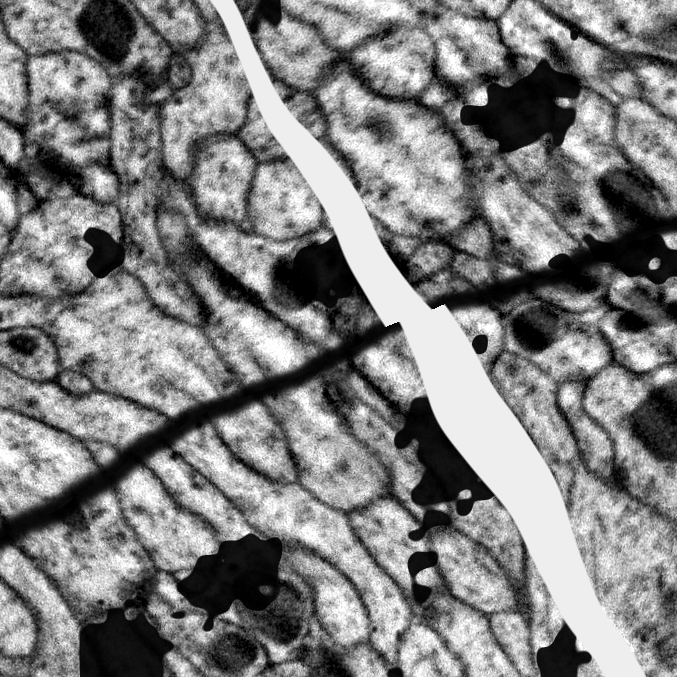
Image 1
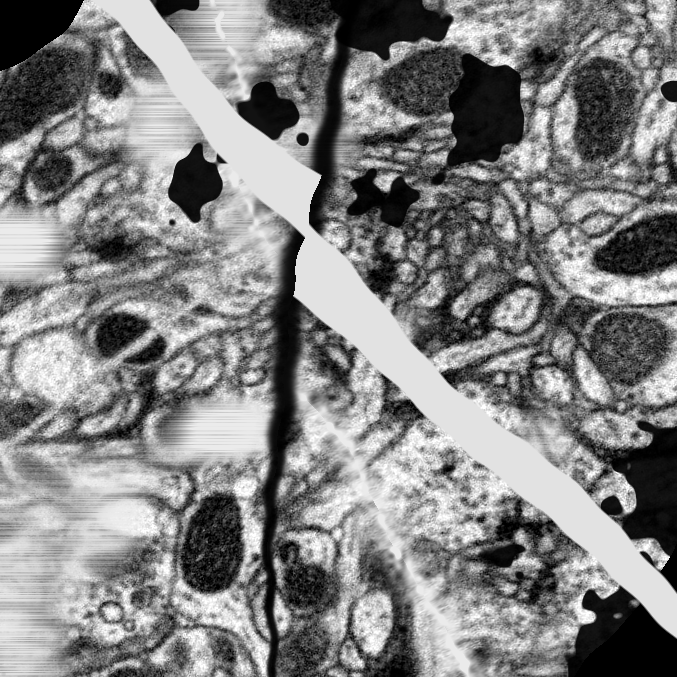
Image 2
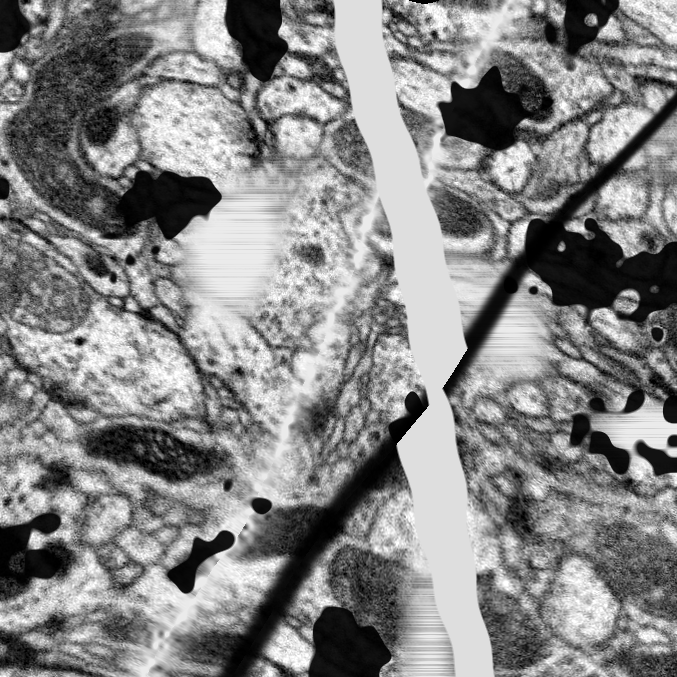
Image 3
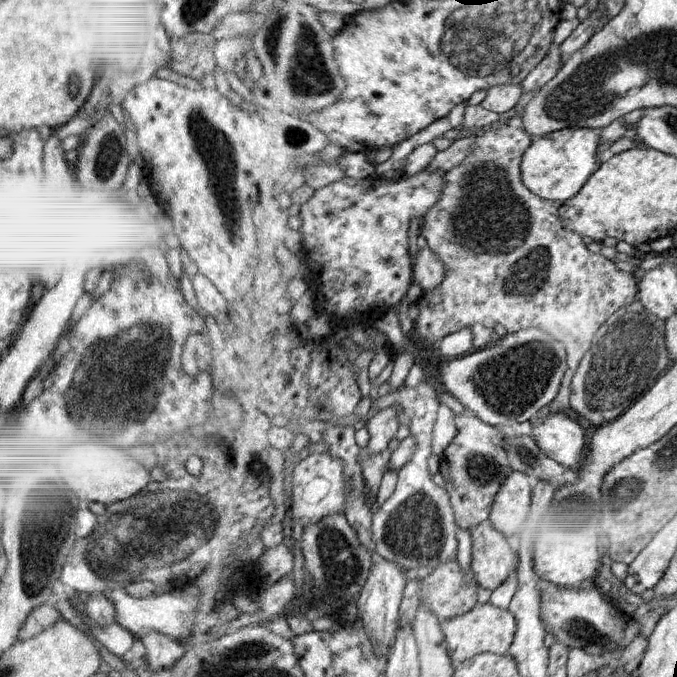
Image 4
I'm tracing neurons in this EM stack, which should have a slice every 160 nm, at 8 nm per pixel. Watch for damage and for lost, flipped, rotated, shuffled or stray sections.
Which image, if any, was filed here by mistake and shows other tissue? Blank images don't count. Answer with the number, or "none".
1

